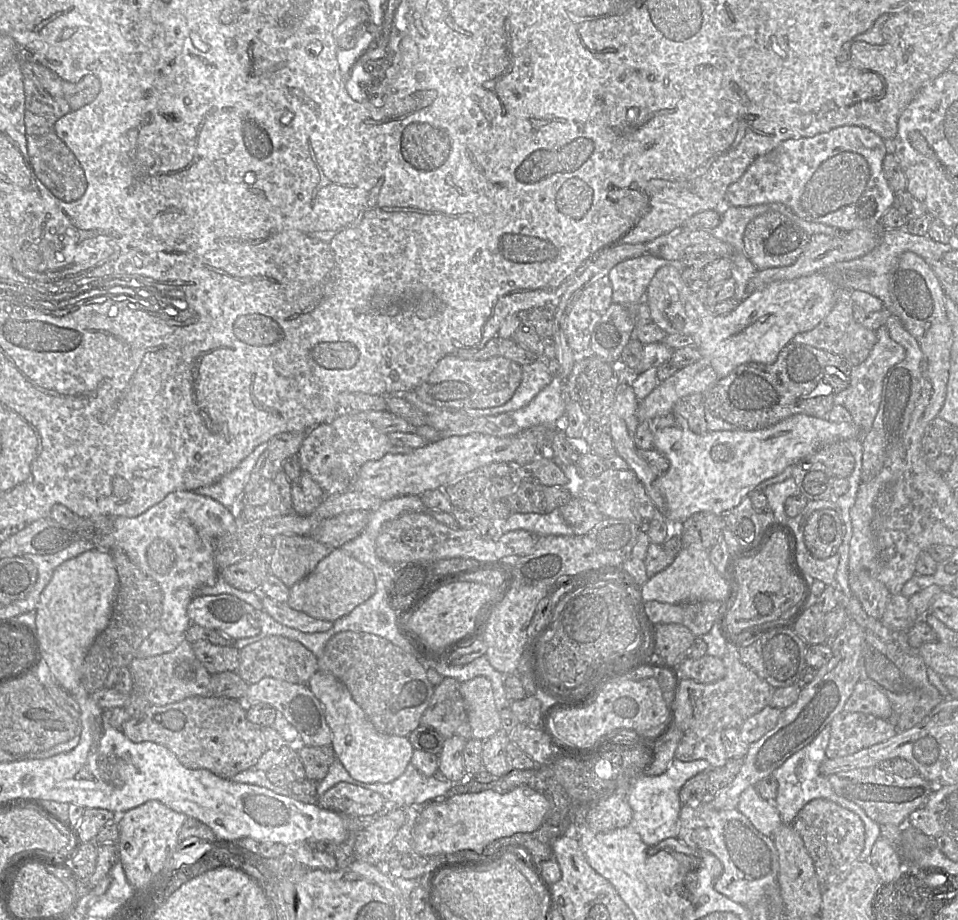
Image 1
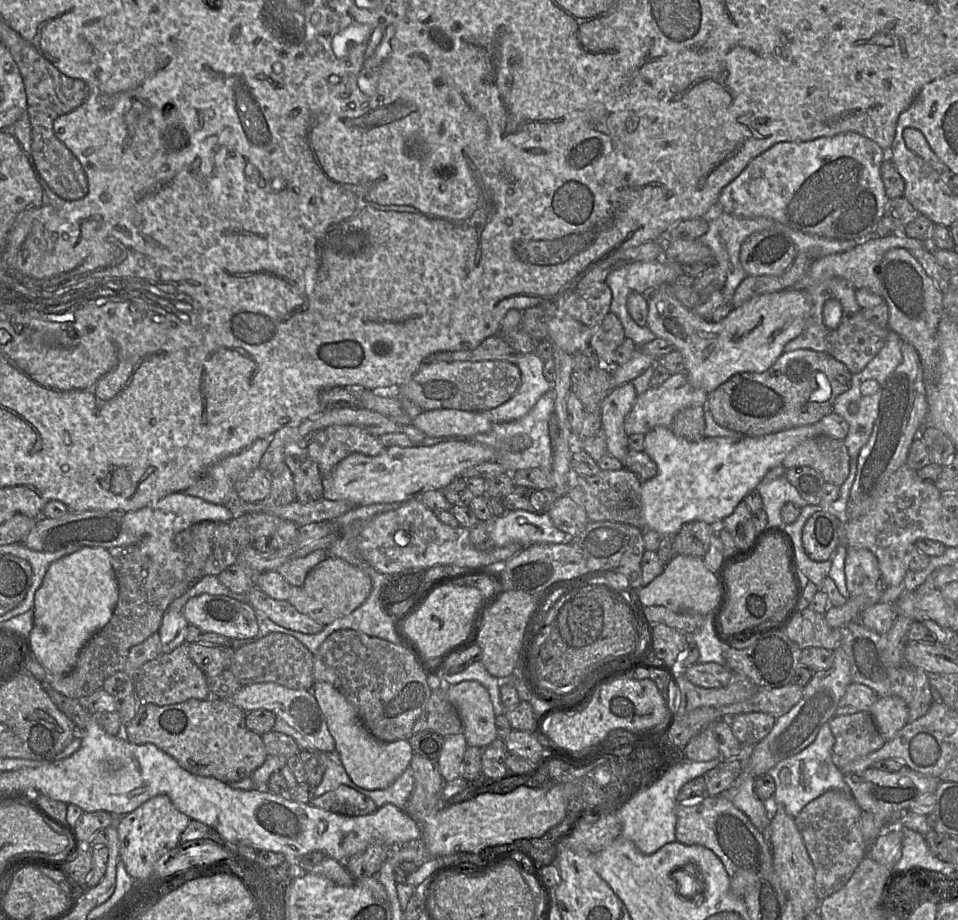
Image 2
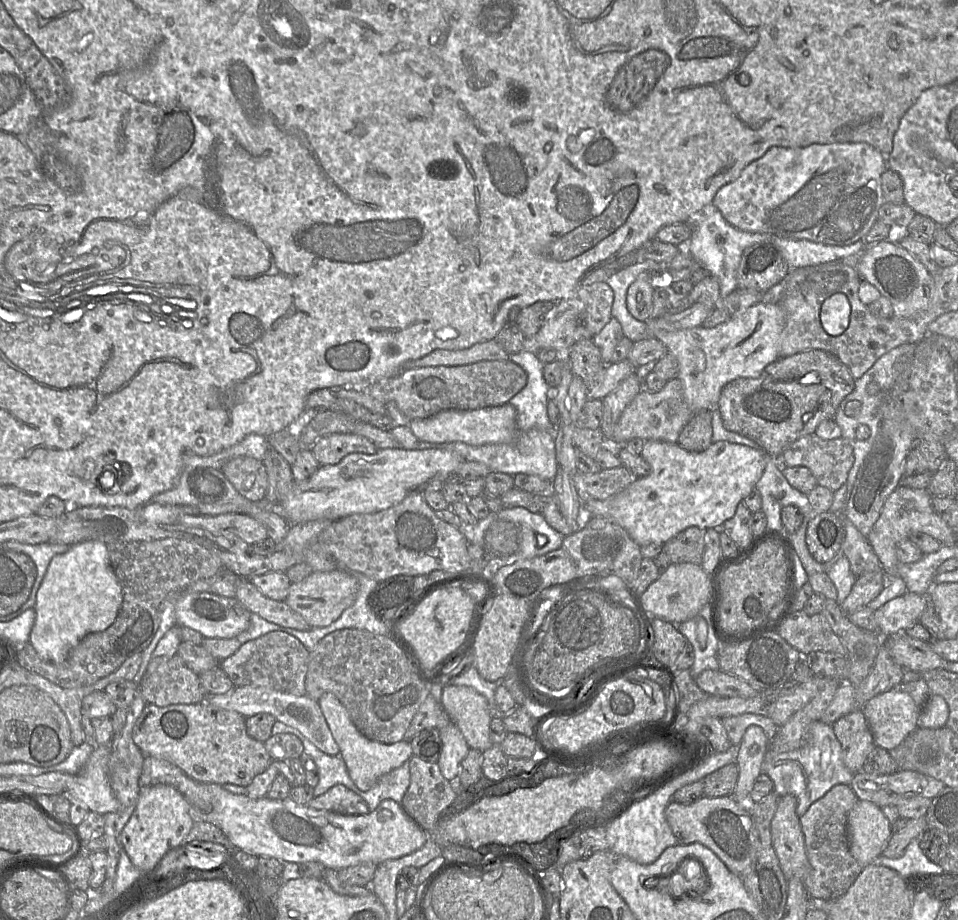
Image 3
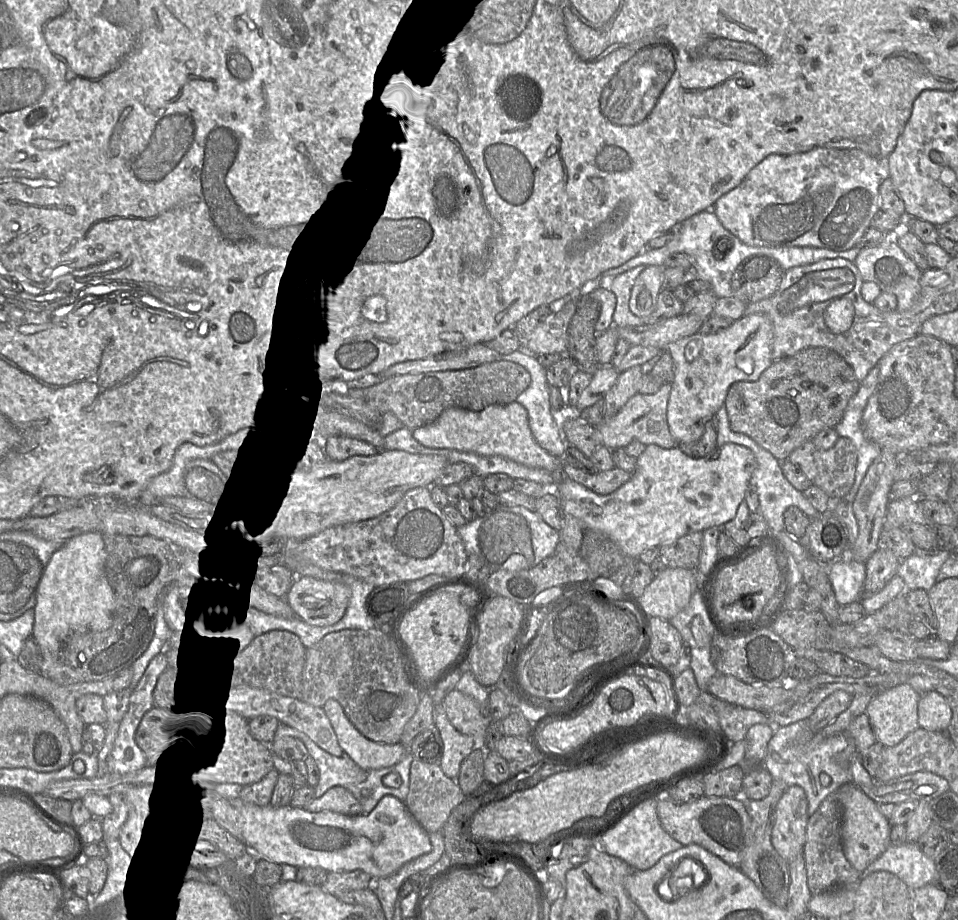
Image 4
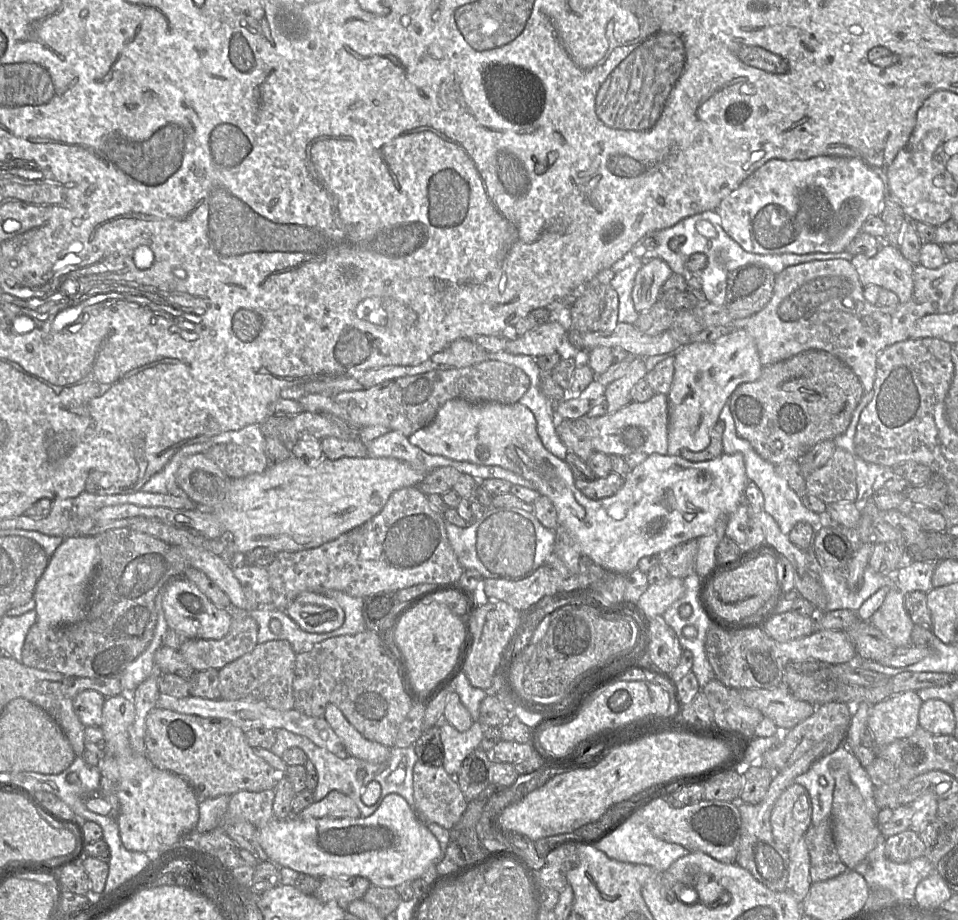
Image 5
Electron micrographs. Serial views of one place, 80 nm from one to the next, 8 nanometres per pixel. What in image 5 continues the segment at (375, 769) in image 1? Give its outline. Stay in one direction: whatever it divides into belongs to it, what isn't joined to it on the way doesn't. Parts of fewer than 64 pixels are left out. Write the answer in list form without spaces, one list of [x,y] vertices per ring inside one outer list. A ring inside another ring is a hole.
[[[333,703],[327,704],[324,718],[339,737],[349,756],[373,764],[388,760],[390,748],[363,737]]]

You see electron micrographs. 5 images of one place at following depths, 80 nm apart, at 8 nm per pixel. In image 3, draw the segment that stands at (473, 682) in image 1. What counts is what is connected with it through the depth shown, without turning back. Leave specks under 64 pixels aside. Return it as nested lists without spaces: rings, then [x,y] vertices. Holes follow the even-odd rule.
[[[444,686],[441,705],[464,736],[469,748],[481,752],[493,744],[490,739],[490,723],[487,699],[468,686]]]

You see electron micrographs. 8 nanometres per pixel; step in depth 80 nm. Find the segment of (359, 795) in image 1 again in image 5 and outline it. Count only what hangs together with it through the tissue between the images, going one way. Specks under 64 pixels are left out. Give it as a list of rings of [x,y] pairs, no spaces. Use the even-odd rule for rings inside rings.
[[[330,791],[322,800],[314,802],[298,815],[292,815],[299,819],[312,819],[312,818],[359,818],[361,816],[359,808],[355,802],[347,795],[339,791]]]

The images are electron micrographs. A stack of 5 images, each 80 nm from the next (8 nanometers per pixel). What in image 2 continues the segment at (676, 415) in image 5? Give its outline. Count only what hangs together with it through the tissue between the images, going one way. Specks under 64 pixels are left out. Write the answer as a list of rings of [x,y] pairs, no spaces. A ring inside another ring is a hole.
[[[664,283],[660,285],[659,287],[657,287],[656,289],[653,289],[647,295],[648,316],[647,316],[646,326],[656,335],[657,338],[666,339],[675,346],[676,348],[675,350],[679,351],[684,357],[685,372],[687,374],[689,383],[694,388],[704,390],[707,394],[714,391],[718,386],[726,382],[729,378],[731,378],[735,374],[744,373],[744,372],[761,373],[766,371],[768,368],[770,368],[784,352],[785,345],[803,332],[806,321],[809,317],[810,308],[811,308],[810,301],[804,291],[797,290],[794,288],[789,288],[789,289],[776,291],[772,293],[766,293],[766,294],[753,297],[749,301],[745,302],[743,305],[734,308],[730,312],[730,314],[726,316],[724,319],[722,319],[721,321],[712,323],[712,322],[708,322],[705,318],[697,315],[695,312],[693,312],[692,309],[689,309],[688,307],[683,305],[673,294],[672,288],[673,288],[672,284]]]

